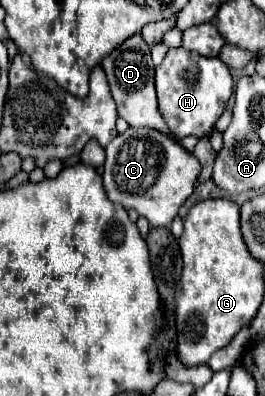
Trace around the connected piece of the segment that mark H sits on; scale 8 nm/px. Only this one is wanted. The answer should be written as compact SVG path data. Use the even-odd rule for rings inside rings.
M175 48L165 54L155 74L155 86L159 98L159 112L177 140L189 134L199 138L209 134L233 94L233 78L223 60L199 56L183 48Z

